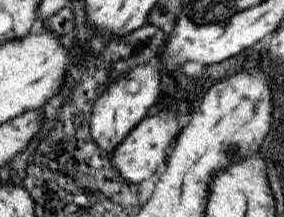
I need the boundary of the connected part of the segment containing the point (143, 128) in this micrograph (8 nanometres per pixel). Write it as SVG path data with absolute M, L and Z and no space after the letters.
M162 110L156 116L145 117L131 133L124 139L124 142L116 148L113 154L110 154L108 160L116 169L123 179L130 184L140 184L142 180L148 180L154 172L158 170L158 166L164 162L166 148L174 142L177 136L178 120L176 120L176 110Z

